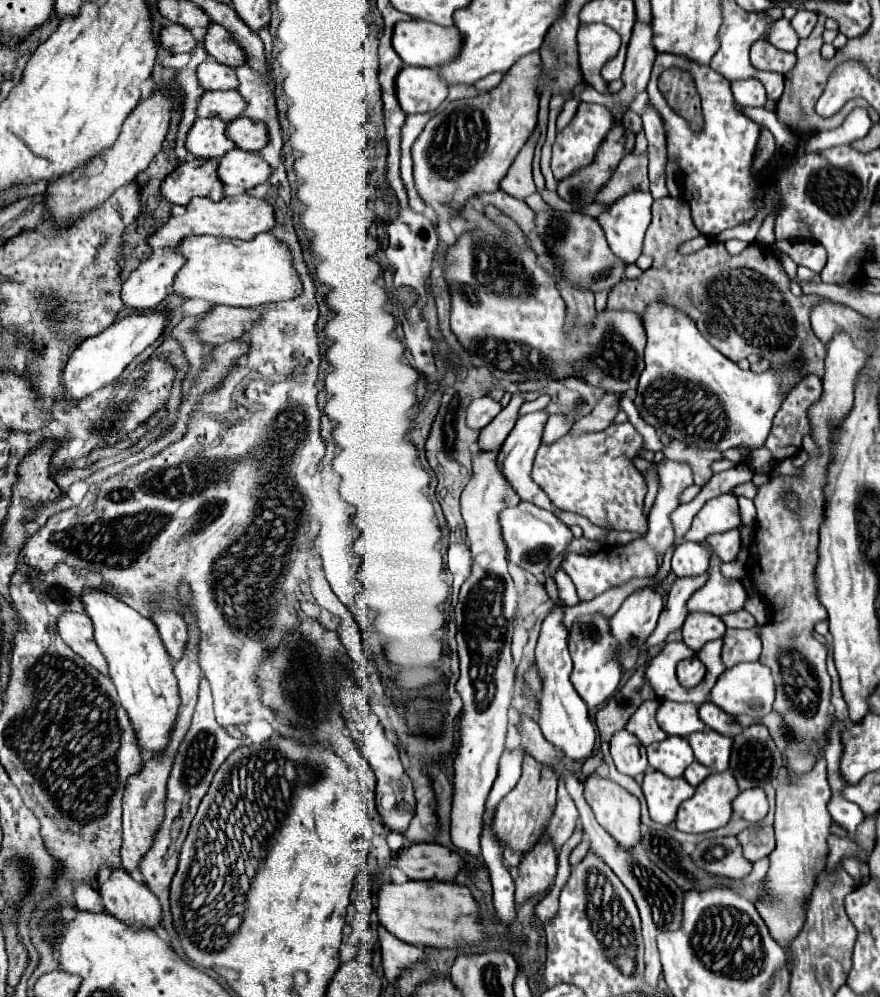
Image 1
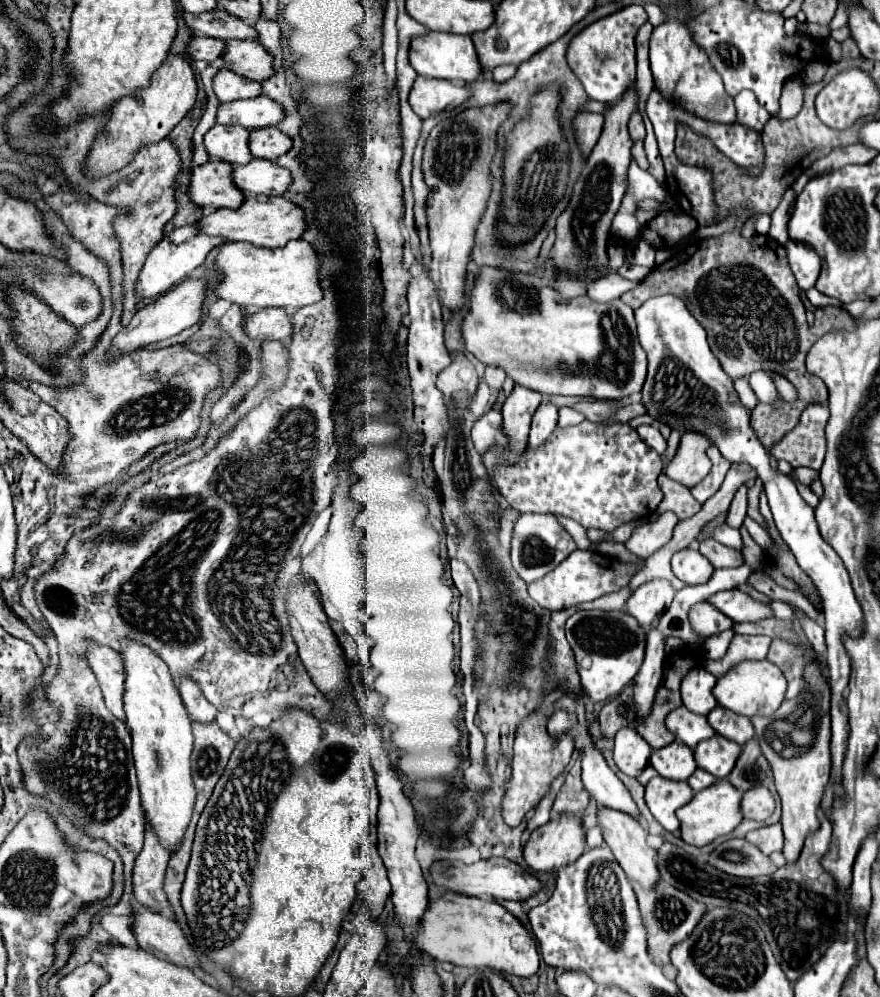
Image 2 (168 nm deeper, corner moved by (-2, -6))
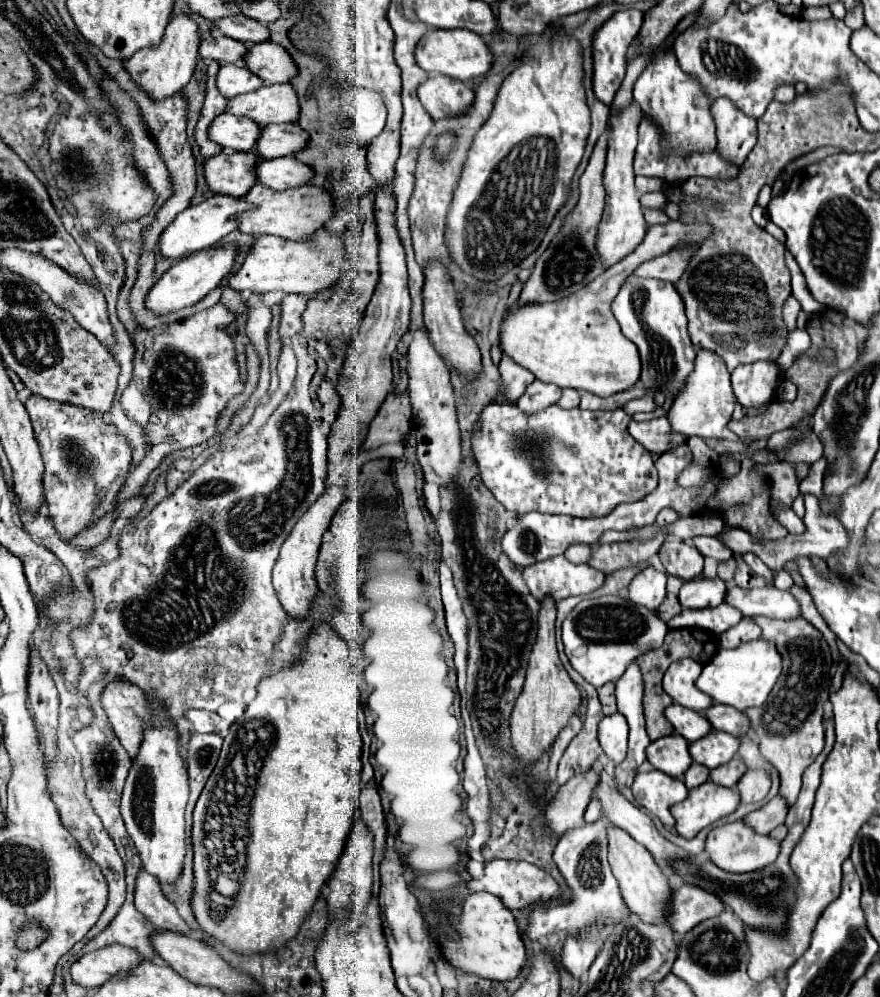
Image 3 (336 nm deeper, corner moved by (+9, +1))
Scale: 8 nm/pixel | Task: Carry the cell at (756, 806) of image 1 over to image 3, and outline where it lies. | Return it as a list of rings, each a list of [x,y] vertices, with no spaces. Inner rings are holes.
[[[748,769],[738,781],[742,803],[762,801],[770,791],[770,773],[764,769]]]

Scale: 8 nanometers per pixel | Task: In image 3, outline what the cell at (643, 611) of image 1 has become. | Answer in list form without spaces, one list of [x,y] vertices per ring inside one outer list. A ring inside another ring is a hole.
[[[654,567],[642,569],[628,587],[628,591],[630,591],[628,599],[656,611],[666,597],[666,577],[668,577],[666,573],[654,569]]]

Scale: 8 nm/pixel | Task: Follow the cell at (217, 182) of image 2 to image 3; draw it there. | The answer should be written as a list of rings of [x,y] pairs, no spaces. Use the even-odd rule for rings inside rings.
[[[256,151],[220,153],[206,161],[206,183],[212,191],[232,197],[244,197],[256,183],[252,167],[260,161]]]

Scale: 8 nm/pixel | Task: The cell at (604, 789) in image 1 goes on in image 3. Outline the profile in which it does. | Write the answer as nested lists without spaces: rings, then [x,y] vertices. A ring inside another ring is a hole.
[[[612,827],[608,831],[608,841],[610,841],[608,843],[608,861],[614,871],[614,877],[620,883],[620,893],[622,893],[622,899],[628,905],[628,909],[632,913],[636,913],[644,923],[650,923],[650,925],[664,923],[670,915],[672,889],[668,885],[666,875],[652,859],[650,851],[646,847],[642,847],[640,843],[636,843],[626,831],[622,831],[618,827]]]

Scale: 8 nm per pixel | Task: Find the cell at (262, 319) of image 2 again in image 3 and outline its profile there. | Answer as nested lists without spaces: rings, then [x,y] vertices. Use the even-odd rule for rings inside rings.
[[[288,295],[282,299],[282,323],[280,323],[282,339],[290,339],[292,335],[302,331],[302,313],[308,301],[310,301],[308,295]]]

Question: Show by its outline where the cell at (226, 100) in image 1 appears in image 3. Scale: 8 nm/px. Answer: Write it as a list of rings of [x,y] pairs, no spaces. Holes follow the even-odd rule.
[[[264,85],[258,91],[228,101],[228,113],[244,115],[266,127],[272,123],[298,121],[298,97],[292,85]]]

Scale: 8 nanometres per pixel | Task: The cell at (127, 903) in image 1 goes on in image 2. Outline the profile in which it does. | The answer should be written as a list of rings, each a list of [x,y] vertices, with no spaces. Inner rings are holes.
[[[135,906],[131,914],[131,932],[137,944],[155,954],[157,958],[169,960],[179,966],[195,968],[199,966],[197,956],[185,940],[185,934],[175,924],[175,920],[165,918],[159,912],[153,912],[145,906]]]

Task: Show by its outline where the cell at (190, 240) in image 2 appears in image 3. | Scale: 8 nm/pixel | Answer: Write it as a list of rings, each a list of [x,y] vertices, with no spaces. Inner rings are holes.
[[[220,193],[206,199],[200,205],[188,207],[174,219],[174,223],[170,223],[162,231],[162,235],[160,235],[162,255],[168,259],[180,259],[190,253],[202,251],[206,247],[214,247],[222,237],[226,237],[228,233],[232,233],[236,229],[236,213],[248,211],[248,207],[252,207],[252,203],[244,203],[244,199],[236,199],[236,197],[228,197],[228,195],[220,195]]]

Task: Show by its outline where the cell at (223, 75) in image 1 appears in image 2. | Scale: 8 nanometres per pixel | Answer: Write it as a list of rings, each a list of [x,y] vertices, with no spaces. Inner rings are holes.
[[[221,68],[213,78],[213,90],[221,102],[233,102],[243,98],[255,98],[261,92],[259,82],[251,82],[229,68]]]

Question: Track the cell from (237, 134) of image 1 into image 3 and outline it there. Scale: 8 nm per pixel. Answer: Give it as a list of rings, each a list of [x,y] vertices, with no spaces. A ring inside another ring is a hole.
[[[296,123],[266,125],[258,139],[258,155],[264,159],[276,159],[294,155],[308,145],[308,133]]]

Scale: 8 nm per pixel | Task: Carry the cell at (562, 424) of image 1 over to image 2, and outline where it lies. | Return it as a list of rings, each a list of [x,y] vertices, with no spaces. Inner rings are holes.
[[[559,408],[559,426],[561,428],[569,428],[569,426],[575,426],[579,422],[583,422],[585,416],[571,410],[571,408]]]

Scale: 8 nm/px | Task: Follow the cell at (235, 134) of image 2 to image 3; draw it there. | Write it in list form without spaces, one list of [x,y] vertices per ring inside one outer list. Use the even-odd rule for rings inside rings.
[[[222,113],[212,121],[208,135],[212,141],[222,145],[230,153],[230,151],[252,151],[256,147],[260,131],[262,127],[252,123],[252,119],[248,117]]]

